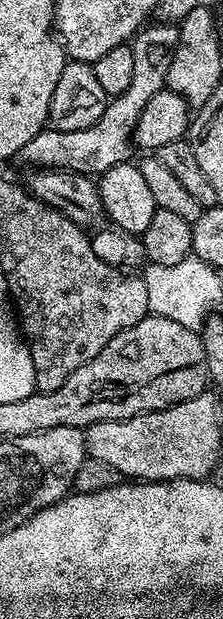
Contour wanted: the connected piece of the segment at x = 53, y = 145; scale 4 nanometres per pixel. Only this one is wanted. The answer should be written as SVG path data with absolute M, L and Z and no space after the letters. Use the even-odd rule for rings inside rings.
M158 21L155 24L155 27L143 26L134 36L132 40L132 81L128 85L128 89L124 89L124 93L113 96L107 102L100 121L96 121L88 129L72 129L71 131L43 129L40 133L36 133L36 137L32 137L32 141L28 141L28 145L24 145L18 151L17 158L23 159L30 166L30 169L75 171L78 175L91 177L102 175L108 169L112 169L112 165L127 162L131 158L130 147L132 148L136 121L140 121L140 113L144 113L144 105L148 105L148 101L152 101L152 97L156 97L156 93L160 93L165 88L168 65L172 65L172 53L178 44L177 26L166 21Z

